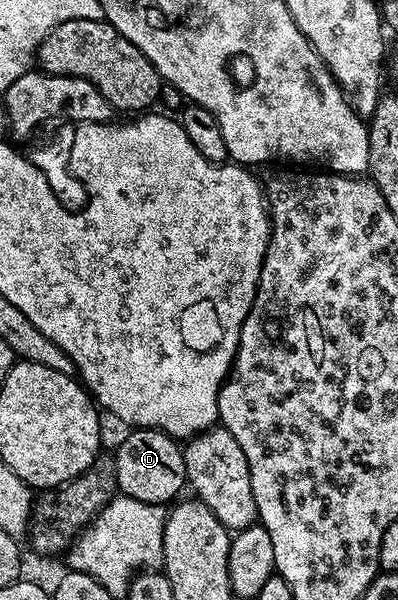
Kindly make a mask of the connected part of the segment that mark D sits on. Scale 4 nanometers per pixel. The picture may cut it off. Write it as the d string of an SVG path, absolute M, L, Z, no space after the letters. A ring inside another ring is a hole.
M135 429L130 433L132 435L125 436L119 448L113 451L118 490L137 501L170 504L176 498L174 495L184 490L187 481L183 447L163 431Z

